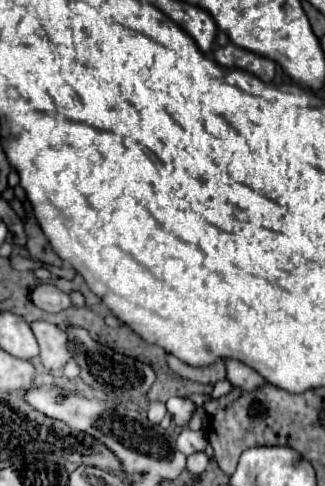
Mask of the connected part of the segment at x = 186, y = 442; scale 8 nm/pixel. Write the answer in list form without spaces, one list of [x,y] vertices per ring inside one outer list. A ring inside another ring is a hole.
[[[184,427],[178,435],[178,449],[184,453],[184,455],[192,455],[192,453],[198,453],[198,451],[204,451],[208,445],[208,439],[206,439],[206,433],[204,431],[192,431],[188,427]]]

